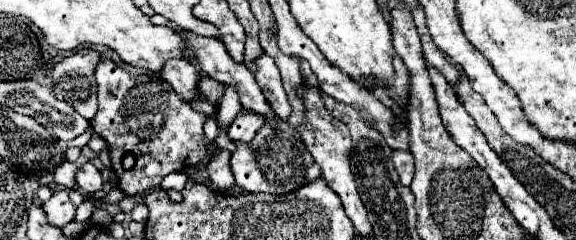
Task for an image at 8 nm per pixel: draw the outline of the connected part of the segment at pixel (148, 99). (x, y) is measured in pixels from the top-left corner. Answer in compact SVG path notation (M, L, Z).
M101 59L101 65L95 71L99 83L99 111L91 121L93 131L107 141L111 167L119 177L119 187L127 195L145 193L147 189L157 187L157 181L143 183L141 169L145 163L143 155L137 155L137 163L133 169L123 169L123 157L127 153L135 153L139 143L147 143L151 149L151 159L161 163L161 177L173 171L183 171L189 165L197 165L205 159L209 141L203 133L205 115L199 115L181 101L181 97L167 85L167 81L153 75L131 75L125 69L117 67L111 59Z

